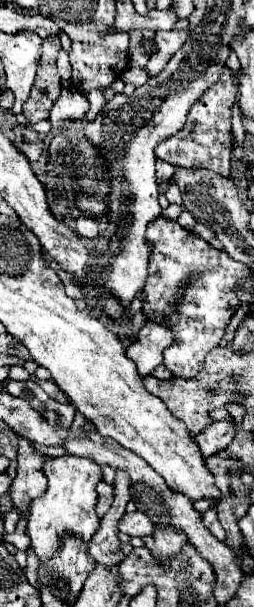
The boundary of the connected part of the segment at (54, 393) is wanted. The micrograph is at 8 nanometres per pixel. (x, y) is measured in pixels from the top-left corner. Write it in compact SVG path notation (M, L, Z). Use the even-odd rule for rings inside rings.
M40 380L38 384L42 386L42 390L44 390L48 396L56 398L56 400L58 400L58 402L62 402L62 404L70 404L68 396L58 388L58 384L56 384L56 382L52 382L52 380Z

